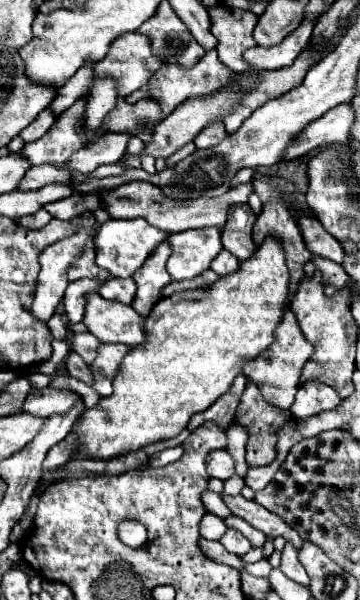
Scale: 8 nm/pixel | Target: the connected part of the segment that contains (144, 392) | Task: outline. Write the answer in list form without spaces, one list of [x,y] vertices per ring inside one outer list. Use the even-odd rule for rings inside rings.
[[[265,239],[255,255],[241,263],[241,271],[221,277],[215,285],[209,287],[209,291],[183,291],[161,299],[147,315],[147,319],[139,317],[133,307],[101,299],[99,293],[91,291],[87,295],[83,317],[87,331],[93,333],[101,343],[125,343],[131,347],[131,351],[121,361],[117,377],[113,379],[113,393],[109,397],[101,397],[95,407],[81,413],[79,425],[73,429],[77,439],[71,457],[83,451],[91,459],[115,459],[149,443],[179,435],[187,427],[191,415],[211,407],[211,403],[215,403],[215,399],[219,399],[229,389],[233,379],[241,373],[243,365],[255,359],[273,343],[273,329],[283,317],[287,291],[289,269],[277,239]]]

